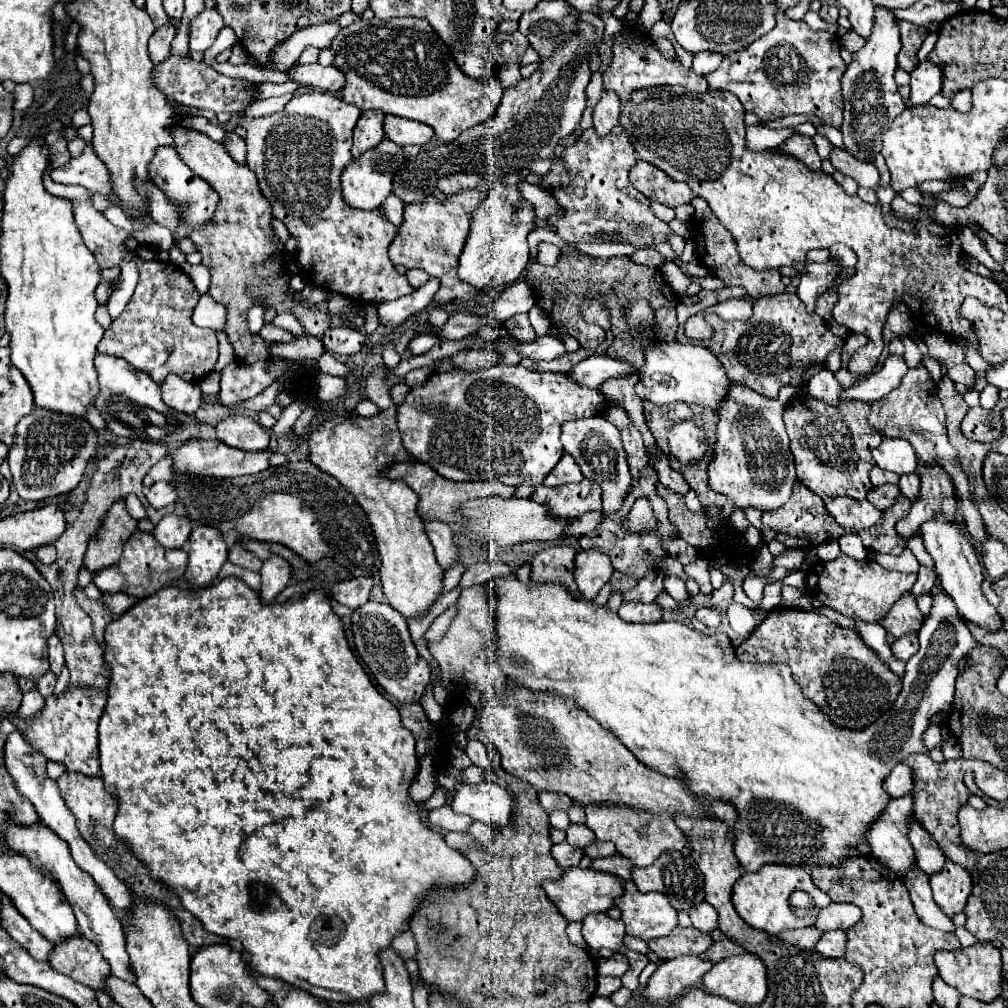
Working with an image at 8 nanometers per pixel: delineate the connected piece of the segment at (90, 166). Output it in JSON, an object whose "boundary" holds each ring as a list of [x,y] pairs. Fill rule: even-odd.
{"boundary":[[[87,144],[85,152],[79,158],[69,160],[65,166],[49,172],[53,182],[59,184],[79,184],[87,188],[91,194],[103,194],[109,202],[117,202],[117,196],[109,188],[109,170],[107,166],[93,154],[93,146]]]}

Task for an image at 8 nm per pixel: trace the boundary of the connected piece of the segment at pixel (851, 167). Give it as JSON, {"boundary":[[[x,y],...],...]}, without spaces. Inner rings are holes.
{"boundary":[[[841,148],[831,150],[829,162],[841,174],[851,176],[859,186],[875,190],[879,184],[879,172],[877,172],[875,164],[867,164],[867,162],[859,162],[855,158],[849,158],[849,154],[845,154],[845,150],[841,150]]]}

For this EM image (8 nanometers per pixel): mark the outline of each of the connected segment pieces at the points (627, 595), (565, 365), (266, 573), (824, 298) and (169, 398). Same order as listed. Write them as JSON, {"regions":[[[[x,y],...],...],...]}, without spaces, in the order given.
{"regions":[[[[661,570],[649,574],[649,578],[643,578],[639,582],[639,586],[623,592],[623,600],[643,602],[644,604],[653,602],[657,598],[657,594],[663,590],[663,578],[665,578],[665,574]]],[[[579,350],[579,352],[575,352],[575,354],[565,354],[565,356],[561,356],[561,358],[557,358],[557,360],[551,360],[551,362],[529,362],[529,360],[521,360],[521,364],[523,366],[527,366],[529,370],[535,370],[535,372],[569,372],[577,362],[581,362],[583,358],[587,358],[589,354],[593,354],[593,352],[589,352],[589,350]]],[[[279,556],[269,558],[263,562],[261,568],[261,600],[263,604],[271,604],[289,584],[291,578],[291,566]]],[[[833,290],[823,292],[823,294],[819,296],[819,302],[815,302],[815,314],[821,316],[827,324],[831,324],[831,320],[833,320],[833,318],[831,318],[831,310],[833,310],[835,302],[837,302],[837,294],[835,294]]],[[[169,374],[169,378],[161,384],[163,400],[169,408],[195,414],[201,408],[201,388],[197,382],[187,382],[177,374]]]]}

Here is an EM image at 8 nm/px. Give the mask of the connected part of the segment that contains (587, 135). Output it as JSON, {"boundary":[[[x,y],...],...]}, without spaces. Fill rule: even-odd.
{"boundary":[[[615,126],[605,138],[589,128],[573,146],[565,148],[565,152],[553,160],[551,172],[543,176],[541,186],[551,192],[565,210],[563,216],[549,218],[549,224],[555,226],[565,242],[601,242],[603,236],[613,236],[617,242],[637,248],[665,242],[665,236],[671,232],[669,226],[655,218],[649,208],[649,198],[633,190],[627,178],[633,162],[635,148],[621,126]]]}

